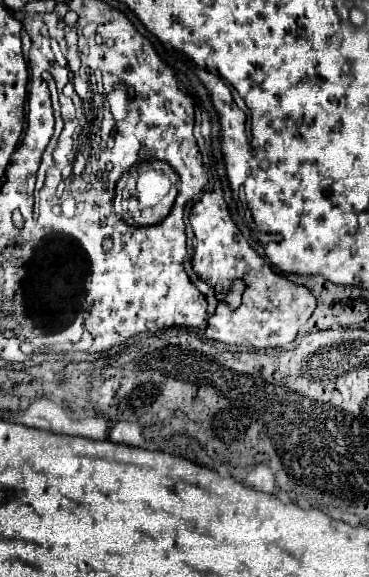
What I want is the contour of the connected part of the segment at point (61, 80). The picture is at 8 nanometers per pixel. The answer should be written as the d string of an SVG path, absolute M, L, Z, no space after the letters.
M54 63L54 80L56 82L59 96L60 92L63 92L63 88L69 81L68 73L69 73L68 69L63 68L58 64Z

